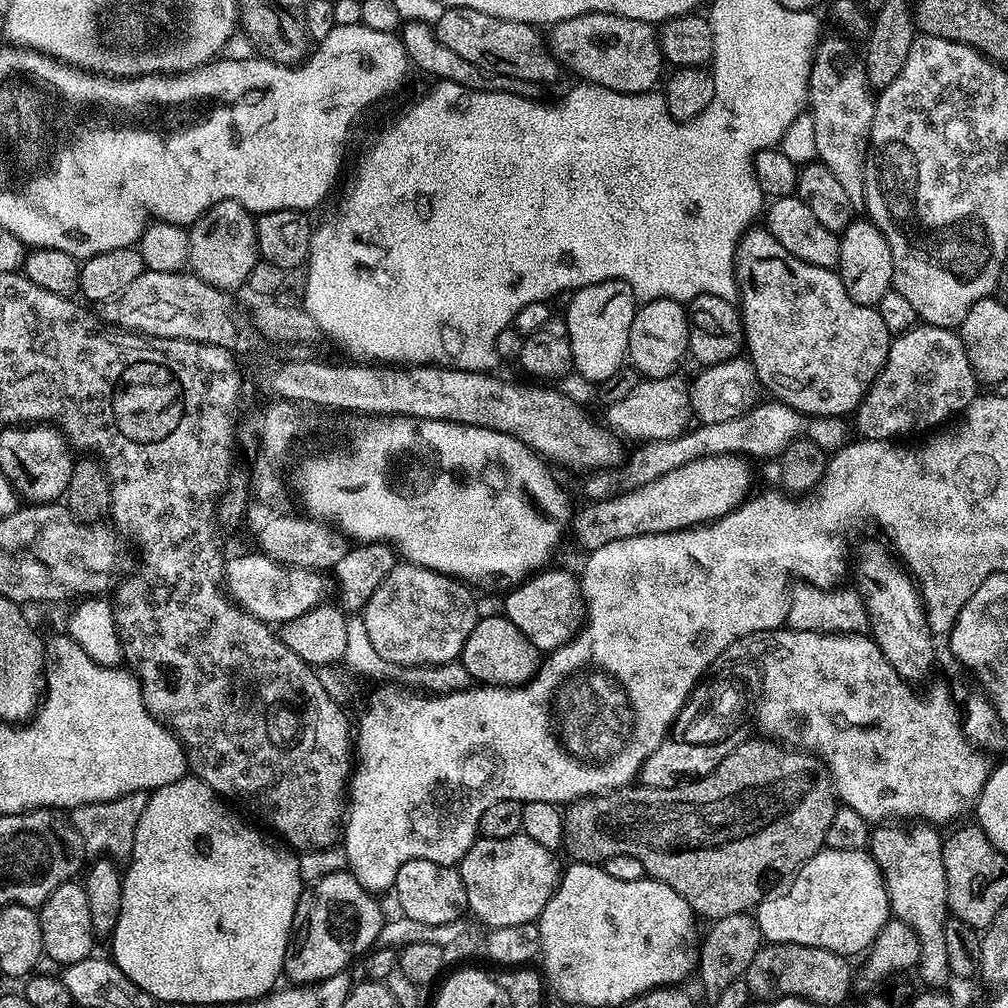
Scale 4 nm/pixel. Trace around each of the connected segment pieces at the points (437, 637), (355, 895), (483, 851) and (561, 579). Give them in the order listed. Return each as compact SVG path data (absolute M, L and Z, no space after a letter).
M397 562L394 570L386 574L386 578L370 594L364 604L362 615L366 626L366 635L374 645L374 650L386 658L386 662L395 664L445 664L457 659L464 648L466 638L474 630L478 619L476 600L472 597L471 587L465 586L460 580L451 576L443 576L429 568L417 564Z
M348 870L326 874L326 878L322 878L316 884L307 885L306 890L300 893L300 901L294 914L283 975L289 976L292 979L291 983L296 986L313 986L322 980L330 979L331 976L341 975L345 971L344 967L355 956L363 957L373 947L371 944L376 944L380 939L380 931L386 921L386 915L376 900L379 899L364 888L355 874Z
M523 834L501 840L477 839L476 843L470 846L467 854L460 859L458 865L462 886L466 886L467 911L473 912L471 915L489 929L539 921L542 910L546 902L550 902L550 898L555 894L562 875L561 865L556 865L556 860L552 856L555 856L553 849L538 846L534 838Z
M541 570L515 585L504 600L503 615L507 616L529 642L541 653L553 652L572 639L582 627L586 605L580 591L580 581L568 572Z

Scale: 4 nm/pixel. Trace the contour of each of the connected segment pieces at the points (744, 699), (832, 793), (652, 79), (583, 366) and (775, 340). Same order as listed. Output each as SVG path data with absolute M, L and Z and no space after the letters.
M755 663L736 664L717 676L711 676L697 684L676 715L676 723L670 729L675 739L691 742L694 746L731 741L732 736L738 735L751 720L753 723L757 719L762 682L759 667Z
M748 740L745 744L733 747L718 762L718 766L709 776L701 776L698 780L690 780L678 784L674 788L646 788L643 786L629 786L617 791L615 795L605 794L593 798L585 798L567 805L564 812L564 848L572 855L571 859L585 864L600 864L605 860L614 858L618 854L626 854L630 858L638 858L642 862L645 873L651 879L670 886L670 890L677 892L691 906L697 917L705 916L708 922L715 922L722 918L730 918L730 914L751 913L757 904L766 899L768 887L775 880L791 877L800 871L800 868L813 854L825 847L825 838L830 824L834 822L838 809L838 793L836 781L832 779L832 771L820 759L819 755L807 750L792 748L779 748L776 744L767 744L764 740Z
M595 12L561 24L551 25L550 47L565 69L580 76L581 81L606 86L606 90L638 94L651 92L661 83L666 61L660 53L660 37L653 25L622 18L614 14Z
M607 280L575 291L574 302L566 313L572 366L586 379L599 382L625 367L630 322L634 322L638 301L625 280Z
M756 226L745 232L740 246L736 250L736 283L740 286L738 297L738 309L743 319L744 338L747 359L756 372L756 379L761 389L769 388L772 396L781 404L786 404L796 412L808 418L815 417L839 417L844 418L848 412L855 413L856 407L862 402L862 398L868 393L868 388L874 382L874 378L882 370L882 366L888 357L888 351L894 339L889 332L886 322L882 322L882 314L879 307L870 304L859 304L846 294L846 286L840 281L839 275L831 268L819 268L810 262L802 262L802 258L794 258L790 250L786 250L763 227Z

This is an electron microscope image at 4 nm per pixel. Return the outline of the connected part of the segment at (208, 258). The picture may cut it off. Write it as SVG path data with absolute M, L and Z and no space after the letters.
M223 200L212 204L187 229L188 264L202 282L225 290L243 289L250 270L260 259L256 241L256 222L237 200Z

